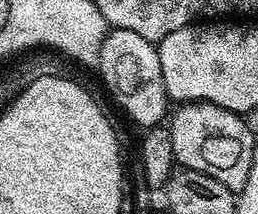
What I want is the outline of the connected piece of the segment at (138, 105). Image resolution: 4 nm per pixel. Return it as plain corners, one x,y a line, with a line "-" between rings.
110,28
105,34
96,68
101,69
101,81
109,88
111,96
117,100
117,105
140,127
152,127
162,124
166,120
165,108
171,105
165,96
163,87
163,67
159,67
159,55
154,42
143,39
143,35
135,35
135,31
123,31
122,29

